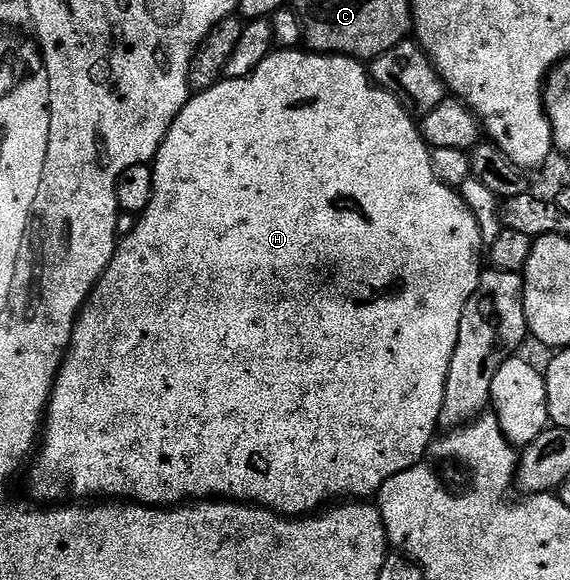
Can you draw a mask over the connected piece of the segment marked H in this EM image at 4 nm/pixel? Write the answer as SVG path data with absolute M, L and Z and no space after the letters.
M276 48L276 49L273 49L273 51L272 51L272 54L271 54L271 55L270 55L270 56L266 56L266 60L262 60L262 64L258 64L258 68L254 68L254 72L253 72L253 73L252 73L252 74L251 74L251 75L250 75L250 76L246 76L246 77L245 77L245 78L230 78L230 79L227 79L227 80L222 80L222 81L221 81L221 82L219 82L219 83L218 83L218 85L217 85L217 86L212 86L212 87L210 87L210 89L208 89L208 90L201 90L201 91L199 91L199 92L196 92L196 93L193 93L193 94L192 94L192 95L191 95L191 97L189 97L189 100L188 100L188 103L186 103L186 105L184 105L184 107L183 107L183 108L182 108L182 112L178 112L178 116L177 116L177 117L176 117L176 119L175 119L175 120L174 120L174 124L173 124L173 125L172 125L172 126L171 126L171 127L170 127L170 129L169 129L169 130L168 130L168 131L167 131L167 132L166 132L166 136L165 136L165 137L164 137L164 139L163 139L163 140L162 140L162 144L161 144L161 145L160 145L160 147L159 147L159 148L158 148L158 152L157 152L157 153L156 153L156 157L155 157L155 159L154 159L154 161L153 161L153 162L152 162L152 163L151 163L151 167L152 167L152 175L153 175L153 176L154 176L154 196L153 196L153 197L152 197L152 199L151 199L151 200L150 200L150 204L149 204L149 205L148 205L148 206L147 206L147 208L146 208L146 209L144 209L144 212L143 212L143 214L141 214L141 215L139 215L139 217L137 217L137 218L136 218L136 219L135 219L135 222L136 222L136 227L134 227L134 228L133 228L133 230L132 230L132 231L130 231L130 232L129 232L129 234L128 234L128 235L126 235L126 236L125 236L125 238L124 238L124 235L123 235L123 237L121 237L121 238L120 238L120 239L119 239L119 242L118 242L118 245L117 245L117 247L116 247L116 255L115 255L115 256L114 256L114 257L112 257L112 259L111 259L111 260L110 260L110 264L109 264L109 265L108 265L108 267L107 267L107 268L106 268L106 272L105 272L105 273L104 273L104 274L103 274L103 276L102 276L102 277L100 277L100 279L99 279L99 280L98 280L98 284L97 284L97 285L96 285L96 286L95 286L95 288L94 288L94 289L92 289L92 295L91 295L91 296L89 296L89 297L88 297L88 300L87 300L87 303L86 303L86 305L85 305L85 307L84 307L84 309L83 309L83 310L81 310L81 312L80 312L80 314L79 314L79 315L78 315L78 316L77 316L77 317L76 317L76 323L75 323L75 324L74 324L74 328L73 328L73 329L72 329L72 343L71 343L71 344L70 344L70 345L69 345L69 346L68 346L68 352L67 352L67 354L65 354L65 356L64 356L64 363L63 363L63 364L61 364L61 365L60 365L60 371L59 371L59 372L58 372L58 376L57 376L57 377L56 377L56 383L55 383L55 384L54 384L54 388L53 388L53 389L52 389L52 394L51 394L51 396L50 396L50 397L48 397L48 413L47 413L47 415L46 415L46 417L45 417L45 420L44 420L44 425L43 425L43 427L42 427L42 441L41 441L41 442L40 442L40 443L39 443L39 446L38 446L38 453L37 453L37 454L36 454L36 455L35 455L35 458L34 458L34 463L35 463L35 462L36 462L36 467L34 467L34 468L33 468L33 470L32 470L32 471L30 471L30 472L29 472L29 474L28 474L28 486L29 486L29 488L30 488L30 489L32 489L32 494L33 494L33 496L34 496L34 497L36 497L36 498L37 498L37 499L36 499L36 498L33 498L33 499L35 499L35 501L36 501L36 502L37 502L37 503L40 503L40 504L64 504L64 503L67 503L67 502L68 502L68 501L69 501L69 500L131 500L131 501L132 501L132 502L133 502L133 503L136 503L136 504L139 504L139 505L142 505L142 506L155 506L155 507L157 507L157 508L172 508L172 507L175 507L175 506L176 506L176 505L177 505L177 504L184 504L184 503L187 503L187 502L188 502L188 501L189 501L189 500L208 500L208 499L211 499L211 498L213 498L213 499L216 499L216 500L231 500L231 501L233 501L233 502L243 502L243 503L245 503L245 504L255 504L255 505L258 505L258 506L263 506L263 507L264 507L264 509L266 509L266 510L273 510L273 512L274 512L274 513L276 513L276 514L282 514L282 515L285 515L285 516L308 516L308 515L311 515L311 514L312 514L312 513L313 513L313 512L316 512L316 511L319 511L319 510L320 510L320 509L321 509L321 508L324 508L324 507L327 507L327 506L328 506L328 505L329 505L329 504L332 504L332 503L335 503L335 502L336 502L336 501L337 501L337 500L368 500L368 499L371 499L371 497L370 497L370 496L371 496L371 494L372 494L372 497L373 497L373 496L376 496L376 495L379 495L379 492L380 492L380 489L381 489L381 488L382 488L382 484L386 484L386 480L390 480L390 476L394 476L394 475L395 475L395 474L397 474L397 473L398 473L398 472L406 472L406 468L410 468L410 467L411 467L411 466L418 466L418 465L421 465L421 463L423 463L423 462L424 462L424 461L425 461L425 458L424 458L424 453L425 453L425 454L426 454L426 455L427 455L427 454L428 454L428 453L429 453L429 450L430 450L430 447L431 447L431 445L432 445L432 443L433 443L433 441L434 441L434 439L435 439L435 438L436 438L436 437L437 437L437 434L436 434L436 430L437 430L437 431L438 431L438 427L439 427L439 426L440 426L440 413L441 413L441 412L442 412L442 408L443 408L443 407L444 407L444 393L445 393L445 392L446 392L446 376L447 376L447 375L448 375L448 373L449 373L449 372L450 372L450 360L451 360L451 359L452 359L452 357L453 357L453 356L454 356L454 348L455 348L455 347L456 347L456 345L457 345L457 344L458 344L458 328L459 328L459 327L460 327L460 325L461 325L461 324L462 324L462 312L463 312L463 311L464 311L464 309L465 309L465 308L466 308L466 300L470 300L470 296L474 296L474 288L478 288L478 280L479 280L479 279L480 279L480 276L481 276L481 273L482 273L482 265L481 265L481 266L480 266L480 258L481 258L481 262L482 262L482 243L481 243L481 238L480 238L480 230L479 230L479 224L478 224L478 220L476 220L476 219L475 219L475 216L474 216L474 213L472 213L472 211L471 211L471 210L470 210L470 208L468 208L468 207L467 207L467 205L466 205L466 204L465 204L465 203L464 203L464 202L463 202L463 200L462 200L462 198L461 198L461 197L460 197L460 195L459 195L459 193L457 193L457 191L455 191L455 190L451 190L451 189L450 189L450 188L449 188L449 187L448 187L448 186L447 186L447 185L446 185L446 184L442 184L442 180L438 180L438 176L434 176L434 164L433 164L433 163L432 163L432 150L431 150L431 149L430 149L430 147L429 147L429 145L428 145L428 143L427 143L427 142L425 142L425 140L424 140L424 136L423 136L423 134L421 134L421 133L420 133L420 127L419 127L419 125L418 125L418 122L417 122L417 119L416 119L416 118L415 118L415 117L413 117L413 115L411 115L411 114L409 114L409 113L408 113L408 110L407 110L407 108L405 108L405 107L404 107L404 105L402 105L402 104L401 104L401 102L399 102L399 100L397 100L397 98L395 98L395 97L394 97L394 95L393 95L393 94L391 94L391 93L390 93L390 92L386 92L386 91L385 91L385 90L383 90L383 89L382 89L382 87L380 87L380 86L377 86L377 85L376 85L376 83L375 83L375 82L373 82L373 80L372 80L372 75L371 75L371 73L370 73L370 70L369 70L369 67L368 67L368 66L367 66L367 65L365 65L365 63L364 63L364 62L363 62L363 61L360 61L360 60L357 60L357 59L355 59L355 58L345 58L345 57L344 57L344 55L342 55L342 54L318 54L318 53L315 53L315 52L309 52L309 51L308 51L308 50L307 50L307 49L304 49L304 48L297 48L297 49L295 49L295 50L281 50L281 49L279 49L279 48Z

